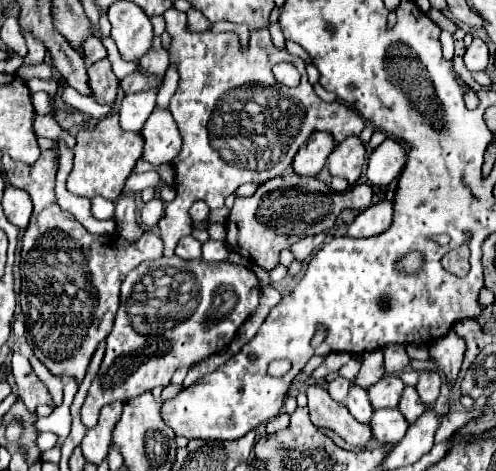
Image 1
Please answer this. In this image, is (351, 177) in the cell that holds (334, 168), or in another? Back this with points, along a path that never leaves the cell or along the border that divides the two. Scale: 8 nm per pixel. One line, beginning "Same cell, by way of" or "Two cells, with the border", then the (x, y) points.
Same cell, by way of (351, 176)

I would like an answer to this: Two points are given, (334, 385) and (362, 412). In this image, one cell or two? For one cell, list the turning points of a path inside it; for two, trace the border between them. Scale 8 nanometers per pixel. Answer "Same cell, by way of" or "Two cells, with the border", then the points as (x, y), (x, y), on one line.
Two cells, with the border (344, 403), (348, 391), (350, 390), (350, 387), (352, 385)

